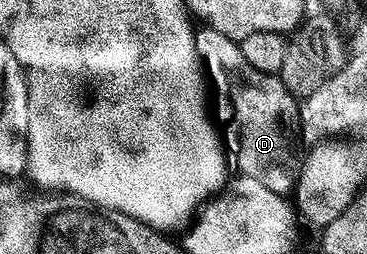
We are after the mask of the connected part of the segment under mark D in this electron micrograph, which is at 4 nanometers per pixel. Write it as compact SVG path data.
M202 25L194 31L194 48L199 59L214 74L214 79L226 90L230 98L230 120L224 127L224 147L229 158L239 168L241 174L254 177L268 189L278 195L285 196L293 192L296 186L296 159L294 163L294 137L296 141L296 116L299 104L293 95L281 83L277 74L266 74L249 66L242 56L241 46L235 40L224 37L224 33L216 33L216 29Z

